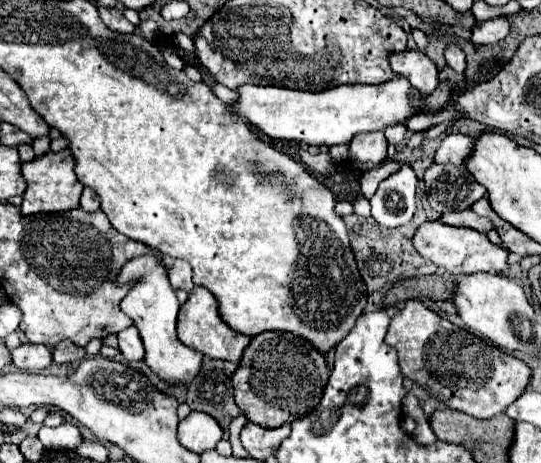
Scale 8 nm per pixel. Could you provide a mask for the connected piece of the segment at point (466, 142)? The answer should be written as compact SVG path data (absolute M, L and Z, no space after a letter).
M450 133L444 137L440 149L436 151L434 161L438 163L454 163L462 165L466 159L472 155L470 151L474 149L474 137L472 135L462 135L462 133Z

